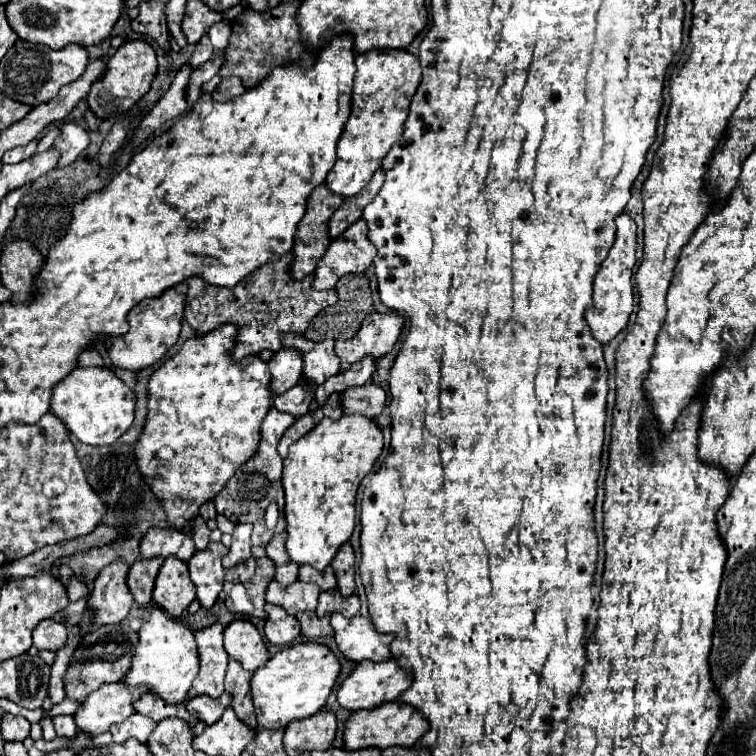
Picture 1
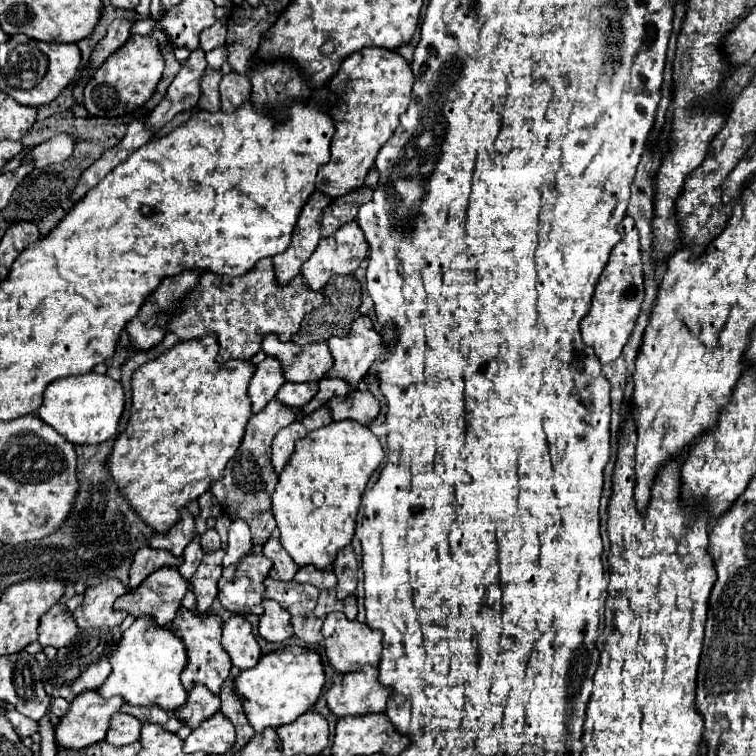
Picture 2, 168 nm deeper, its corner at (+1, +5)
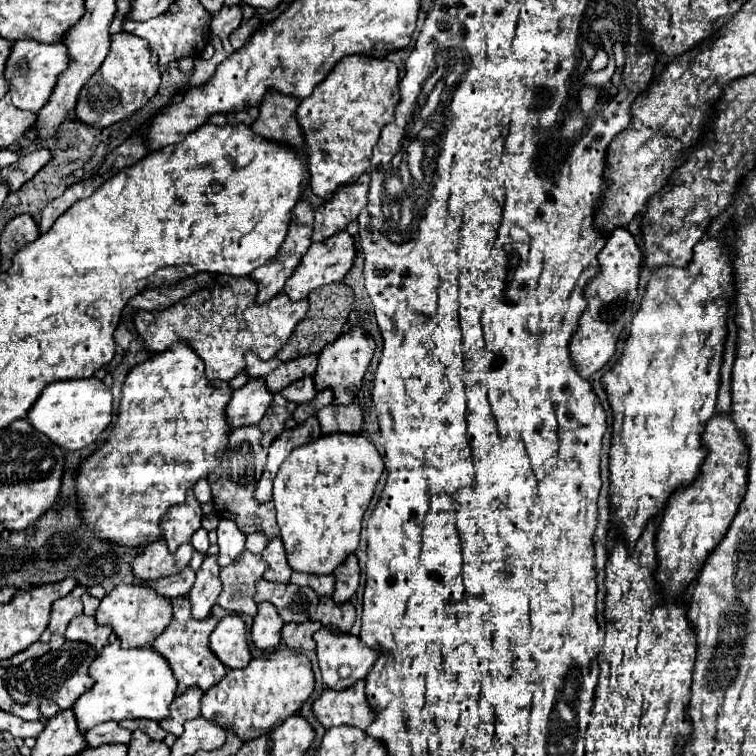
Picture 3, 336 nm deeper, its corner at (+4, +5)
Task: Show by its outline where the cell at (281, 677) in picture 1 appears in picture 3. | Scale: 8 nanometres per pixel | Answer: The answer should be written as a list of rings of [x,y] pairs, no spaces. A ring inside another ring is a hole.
[[[269,651],[261,657],[255,657],[243,669],[229,669],[219,685],[207,689],[201,703],[201,715],[219,723],[223,729],[231,729],[235,735],[239,735],[239,739],[251,741],[267,735],[287,717],[295,715],[313,693],[313,685],[315,679],[311,663],[301,651]]]

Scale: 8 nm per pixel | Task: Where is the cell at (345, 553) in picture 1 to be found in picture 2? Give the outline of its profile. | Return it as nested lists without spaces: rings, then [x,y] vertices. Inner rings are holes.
[[[346,545],[346,549],[338,551],[338,557],[332,567],[338,577],[338,585],[336,585],[338,597],[344,599],[344,597],[352,595],[356,591],[356,583],[358,583],[358,561],[356,561],[352,545]]]

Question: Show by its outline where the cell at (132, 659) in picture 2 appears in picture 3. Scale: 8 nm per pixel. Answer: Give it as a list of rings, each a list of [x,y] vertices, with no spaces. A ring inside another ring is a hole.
[[[109,643],[99,657],[89,667],[91,679],[95,685],[85,691],[75,705],[71,707],[81,733],[87,733],[97,723],[103,721],[121,721],[121,719],[153,719],[161,721],[169,713],[169,705],[175,697],[177,681],[167,667],[167,661],[155,653],[151,647],[147,649],[121,649],[121,643]]]

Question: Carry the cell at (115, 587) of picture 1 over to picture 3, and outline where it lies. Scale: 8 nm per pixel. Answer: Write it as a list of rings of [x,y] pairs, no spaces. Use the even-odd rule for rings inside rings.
[[[79,615],[77,619],[71,621],[71,625],[67,627],[65,639],[67,641],[79,641],[79,643],[87,643],[91,647],[95,647],[95,651],[101,651],[107,645],[107,637],[111,635],[111,627],[107,625],[97,625],[93,621],[93,617],[87,615]]]

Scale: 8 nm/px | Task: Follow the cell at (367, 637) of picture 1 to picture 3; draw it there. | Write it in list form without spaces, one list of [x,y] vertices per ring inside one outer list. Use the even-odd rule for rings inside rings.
[[[321,627],[315,633],[317,643],[317,661],[323,675],[323,683],[329,689],[347,689],[355,681],[365,679],[373,663],[377,661],[377,653],[361,643],[359,637],[351,633],[341,633],[331,627]],[[347,665],[351,669],[349,677],[339,675],[339,667]]]

